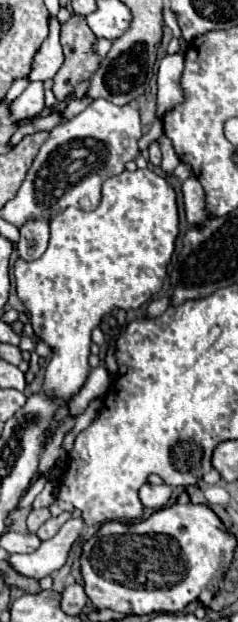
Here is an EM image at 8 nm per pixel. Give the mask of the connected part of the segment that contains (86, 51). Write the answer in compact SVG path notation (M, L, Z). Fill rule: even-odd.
M71 16L69 22L61 26L65 62L53 78L53 92L57 100L63 100L79 82L85 82L95 74L99 66L99 56L93 52L95 40L97 38L85 24L83 16Z

